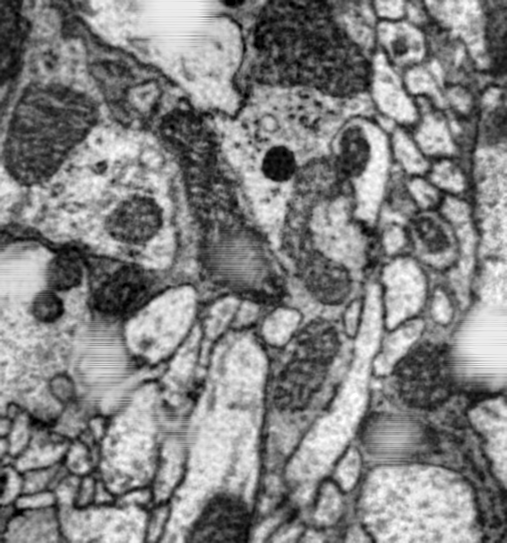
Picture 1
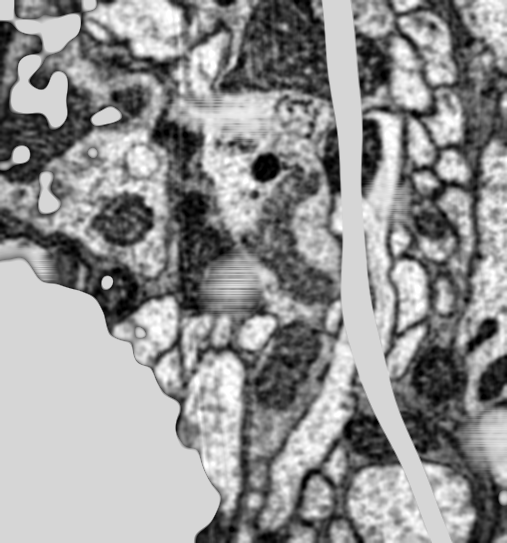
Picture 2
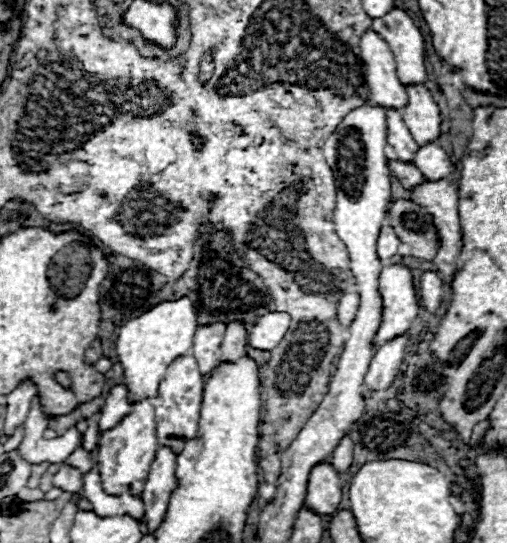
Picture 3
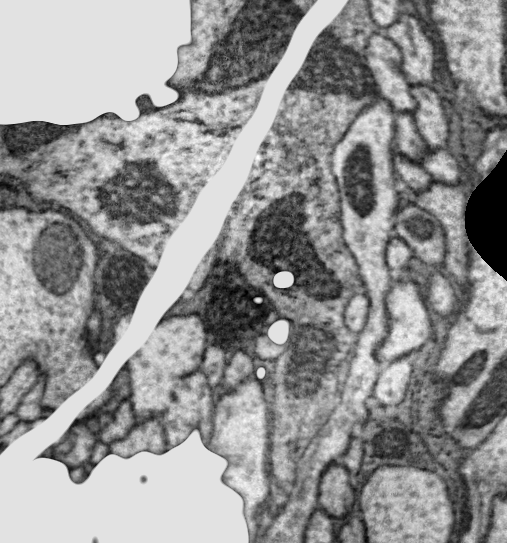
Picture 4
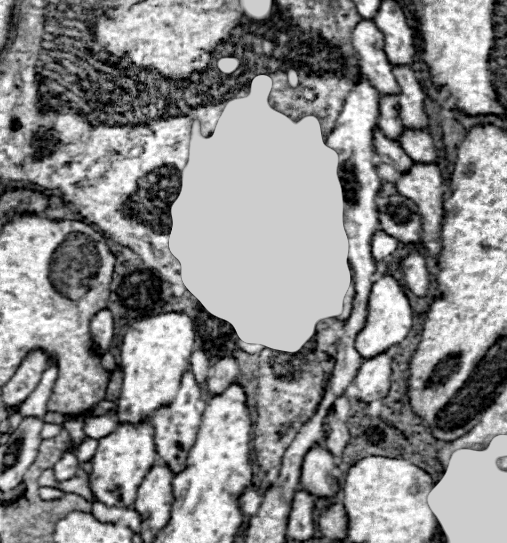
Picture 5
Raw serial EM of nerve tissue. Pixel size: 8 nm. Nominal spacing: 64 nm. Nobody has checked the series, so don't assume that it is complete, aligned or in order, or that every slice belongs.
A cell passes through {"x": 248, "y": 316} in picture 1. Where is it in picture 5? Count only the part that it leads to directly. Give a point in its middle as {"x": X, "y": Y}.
{"x": 225, "y": 372}

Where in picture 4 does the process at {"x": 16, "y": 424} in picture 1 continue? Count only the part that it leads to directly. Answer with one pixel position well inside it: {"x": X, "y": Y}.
{"x": 25, "y": 379}

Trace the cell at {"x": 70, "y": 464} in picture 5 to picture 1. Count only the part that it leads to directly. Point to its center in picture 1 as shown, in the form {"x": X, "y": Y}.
{"x": 106, "y": 542}

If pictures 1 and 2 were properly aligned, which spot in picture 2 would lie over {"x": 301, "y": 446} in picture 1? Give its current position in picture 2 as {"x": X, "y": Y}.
{"x": 288, "y": 449}

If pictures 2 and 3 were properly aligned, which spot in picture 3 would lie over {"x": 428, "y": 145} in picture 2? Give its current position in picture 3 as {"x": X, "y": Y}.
{"x": 413, "y": 148}

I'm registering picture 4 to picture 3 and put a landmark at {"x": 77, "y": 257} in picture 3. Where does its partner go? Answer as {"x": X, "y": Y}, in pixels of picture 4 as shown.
{"x": 61, "y": 245}

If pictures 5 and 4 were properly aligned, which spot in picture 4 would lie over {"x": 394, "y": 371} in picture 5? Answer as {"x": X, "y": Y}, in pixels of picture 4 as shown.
{"x": 408, "y": 381}

